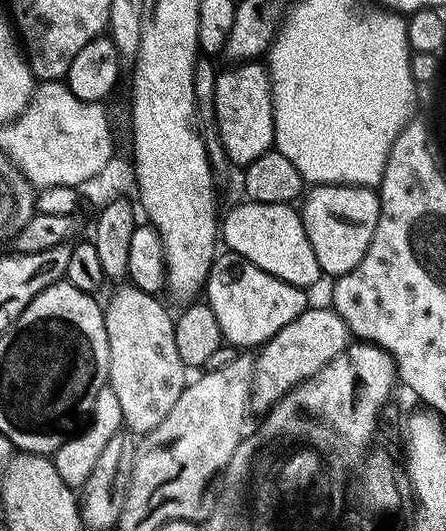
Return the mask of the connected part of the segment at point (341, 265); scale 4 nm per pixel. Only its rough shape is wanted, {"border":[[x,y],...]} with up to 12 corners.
{"border":[[307,188],[299,208],[325,276],[366,257],[380,216],[373,188]]}

